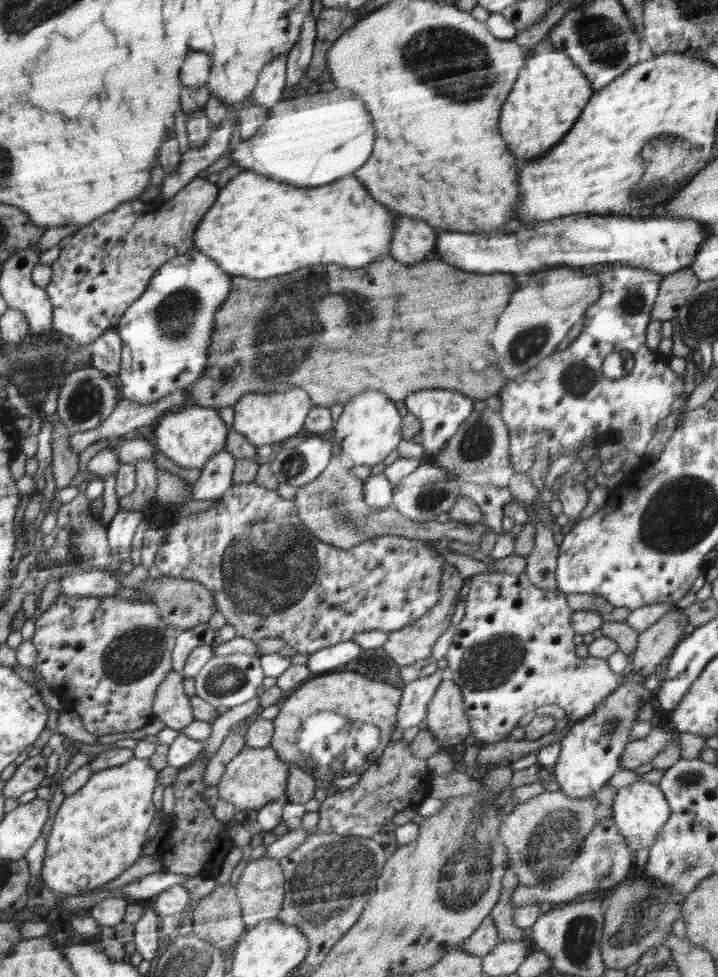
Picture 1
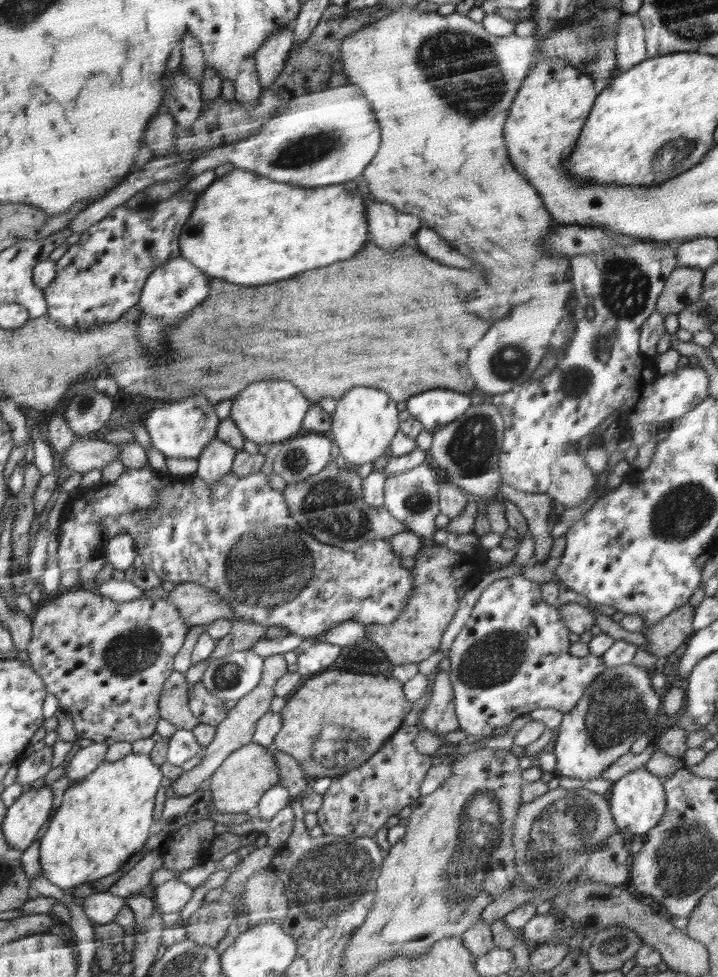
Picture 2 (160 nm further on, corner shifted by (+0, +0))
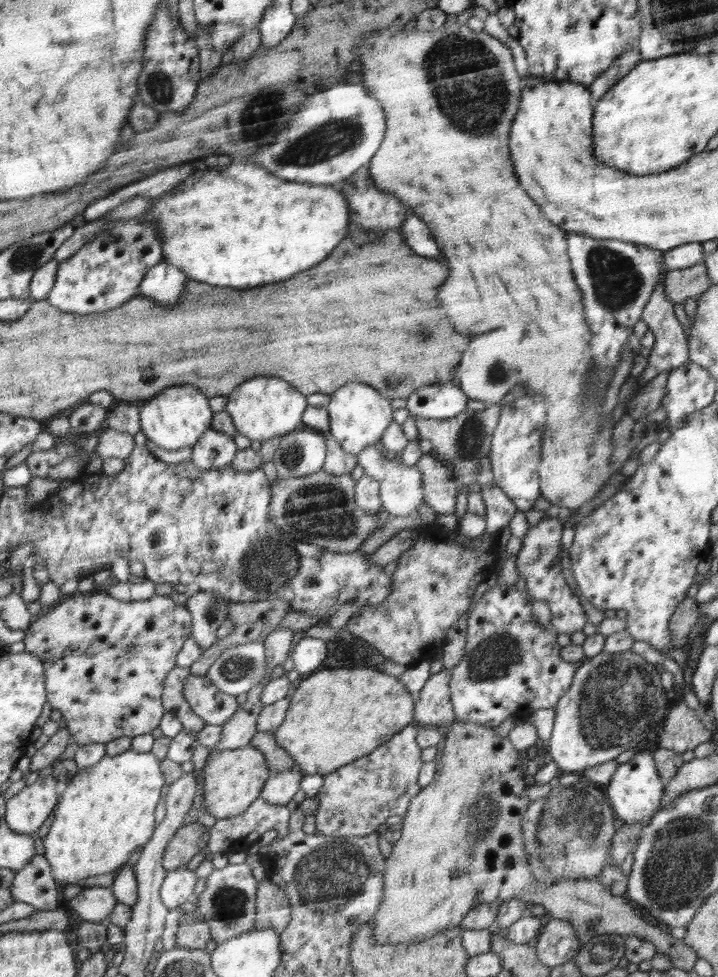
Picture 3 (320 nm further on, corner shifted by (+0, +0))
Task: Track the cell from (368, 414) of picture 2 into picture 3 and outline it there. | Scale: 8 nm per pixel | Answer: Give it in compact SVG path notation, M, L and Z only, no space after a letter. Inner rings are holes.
M360 381L348 382L346 386L330 393L329 403L325 406L329 412L328 435L333 437L344 452L358 456L368 446L374 446L384 436L393 421L391 399L384 397L375 388Z

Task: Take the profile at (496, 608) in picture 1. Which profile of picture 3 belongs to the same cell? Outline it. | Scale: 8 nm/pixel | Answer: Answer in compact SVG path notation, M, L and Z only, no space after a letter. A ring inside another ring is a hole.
M499 578L498 584L477 602L466 622L464 656L454 668L450 669L449 687L455 719L494 729L520 710L534 712L555 709L559 698L570 688L574 673L587 657L574 663L562 660L559 655L562 647L556 642L560 632L557 632L551 624L541 626L532 614L532 604L533 600L527 590L518 591L516 586L509 587L502 578Z

